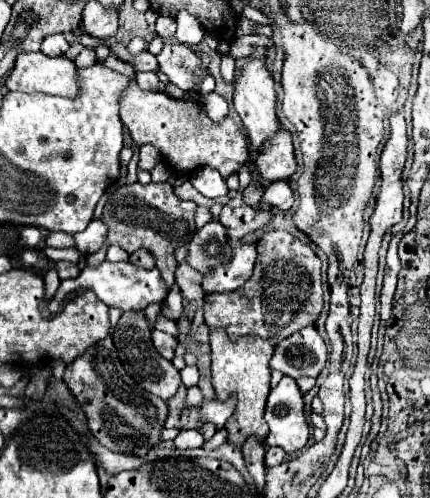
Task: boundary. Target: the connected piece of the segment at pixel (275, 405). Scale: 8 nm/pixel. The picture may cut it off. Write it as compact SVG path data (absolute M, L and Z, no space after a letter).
M282 377L276 389L270 391L264 417L270 427L266 437L268 447L280 447L286 453L294 453L306 445L310 429L304 419L304 399L294 379Z

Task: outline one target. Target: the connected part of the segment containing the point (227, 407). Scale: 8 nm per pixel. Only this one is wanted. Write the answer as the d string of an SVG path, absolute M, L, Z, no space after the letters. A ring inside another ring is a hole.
M230 395L224 401L218 401L216 397L212 397L212 399L204 399L202 401L200 417L206 423L212 423L216 427L216 431L220 431L224 427L224 423L232 417L234 409L236 409L236 397L234 395Z

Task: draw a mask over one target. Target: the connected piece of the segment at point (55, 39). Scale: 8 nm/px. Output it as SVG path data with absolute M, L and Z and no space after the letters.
M52 35L42 41L42 53L48 57L60 57L66 53L66 49L68 49L68 41L64 39L64 35Z

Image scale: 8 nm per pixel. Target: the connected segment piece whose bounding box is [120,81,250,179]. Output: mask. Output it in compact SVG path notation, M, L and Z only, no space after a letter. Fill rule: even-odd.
M130 81L128 91L124 91L124 97L120 99L120 119L136 145L154 145L162 153L170 171L178 175L190 175L198 167L212 167L220 171L222 179L228 179L250 159L250 141L232 117L224 117L222 121L212 121L200 103L174 99L174 97L168 97L166 93L142 91L136 85L136 81Z

